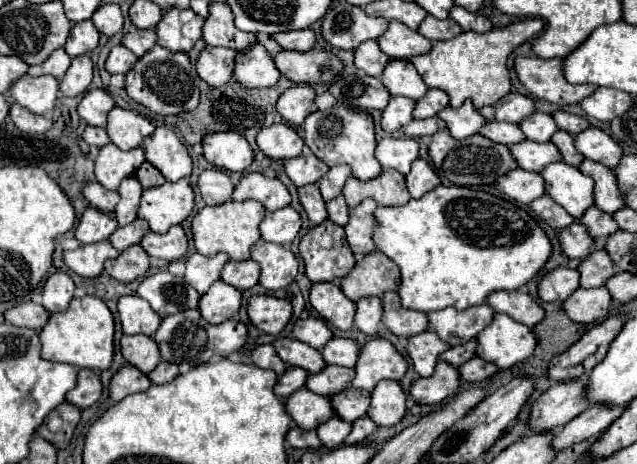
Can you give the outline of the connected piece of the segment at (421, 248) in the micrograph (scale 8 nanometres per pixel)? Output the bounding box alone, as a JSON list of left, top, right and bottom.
[374,186,552,312]

